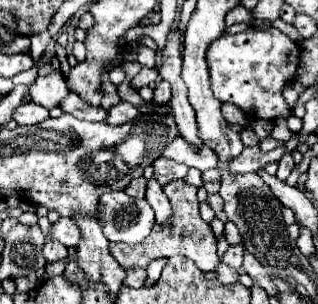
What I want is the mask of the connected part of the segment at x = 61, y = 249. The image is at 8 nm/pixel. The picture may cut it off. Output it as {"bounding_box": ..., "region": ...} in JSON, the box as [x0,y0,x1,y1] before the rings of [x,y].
{"bounding_box":[42,240,68,262],"region":[[[46,240],[42,252],[44,252],[46,262],[58,262],[58,260],[66,260],[68,258],[68,248],[58,244],[56,240]]]}

